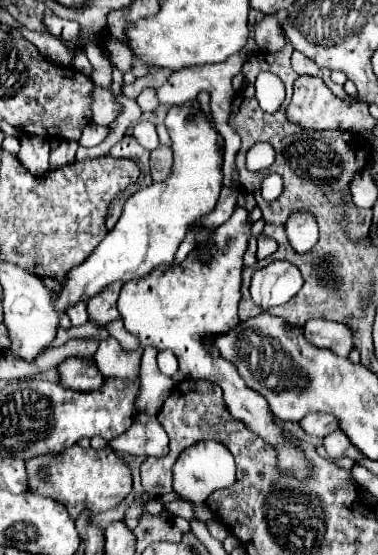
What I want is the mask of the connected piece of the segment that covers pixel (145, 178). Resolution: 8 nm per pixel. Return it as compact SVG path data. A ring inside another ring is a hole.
M125 135L117 145L111 147L109 155L113 155L113 157L127 157L127 159L133 159L133 161L137 163L137 167L141 169L141 181L137 181L137 183L129 189L129 195L135 193L137 189L147 187L147 185L153 183L151 173L149 173L149 151L145 151L145 149L137 143L135 137Z

